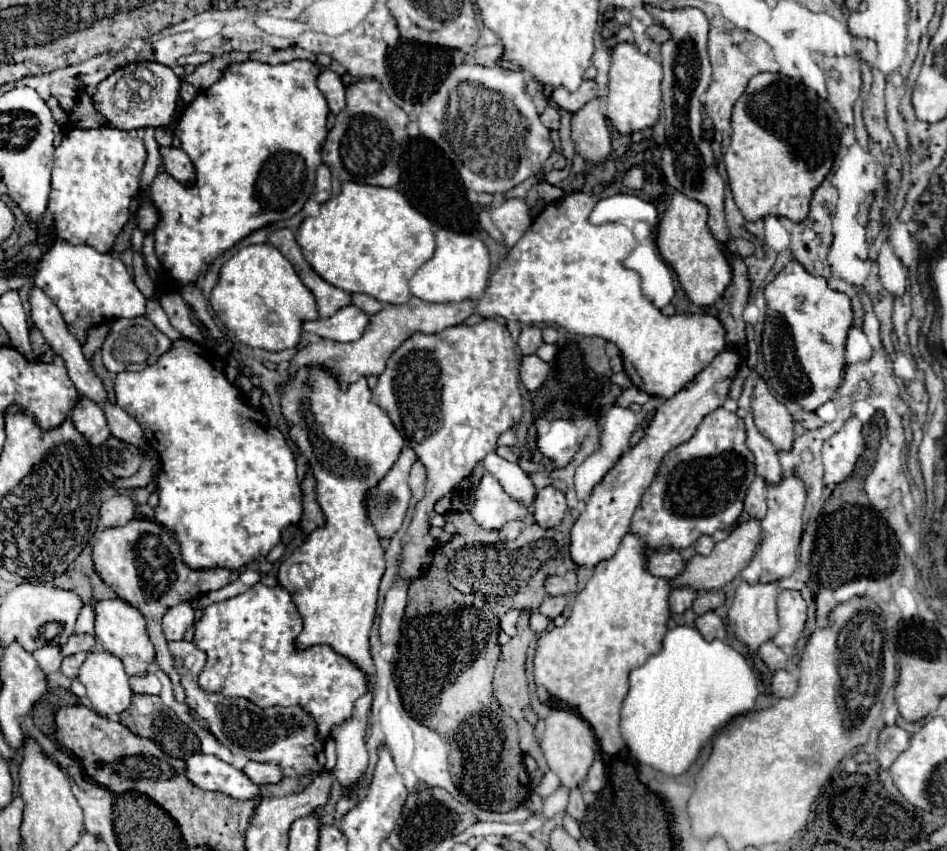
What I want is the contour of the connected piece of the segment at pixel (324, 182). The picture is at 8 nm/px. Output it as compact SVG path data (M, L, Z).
M325 164L317 168L317 182L315 182L315 200L321 204L331 194L331 172Z

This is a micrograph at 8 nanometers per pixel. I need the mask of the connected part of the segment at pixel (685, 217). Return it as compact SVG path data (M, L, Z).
M677 192L673 194L657 228L657 248L663 260L673 266L685 294L697 306L713 306L731 282L731 266L707 228L707 214L709 212L703 204L697 204L697 200L689 200Z

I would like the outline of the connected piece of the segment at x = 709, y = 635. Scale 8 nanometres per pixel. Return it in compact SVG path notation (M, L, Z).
M707 612L705 616L699 616L695 620L695 628L701 632L701 636L705 636L705 640L725 640L727 638L727 630L723 620L715 614L715 612Z

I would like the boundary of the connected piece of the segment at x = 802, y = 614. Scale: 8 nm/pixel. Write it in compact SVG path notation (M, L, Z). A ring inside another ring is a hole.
M781 590L777 598L777 608L779 608L779 632L775 634L773 642L779 648L795 646L807 620L807 604L797 590Z

